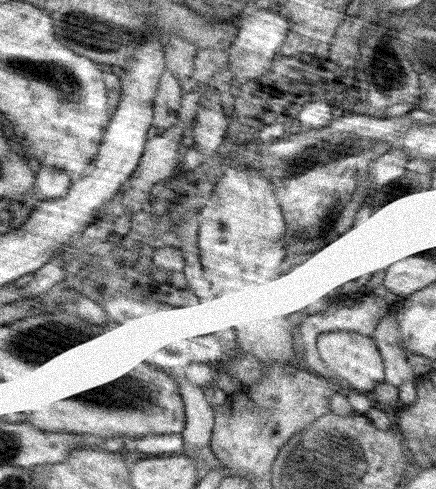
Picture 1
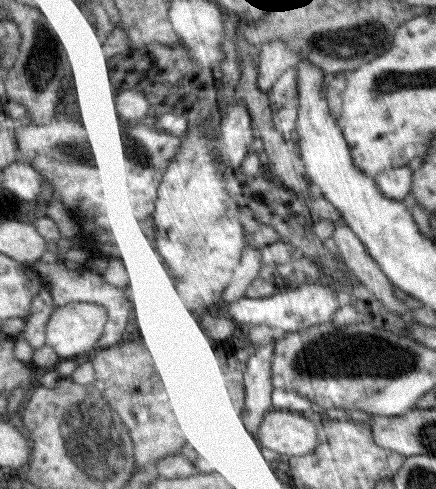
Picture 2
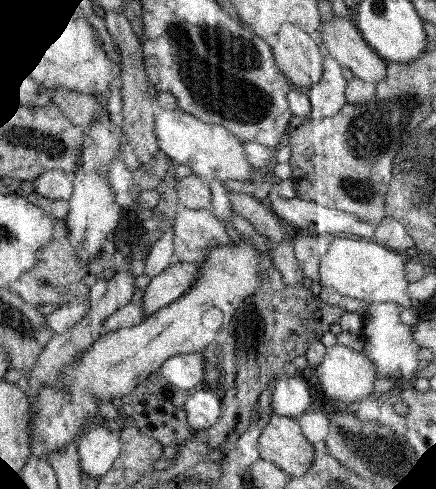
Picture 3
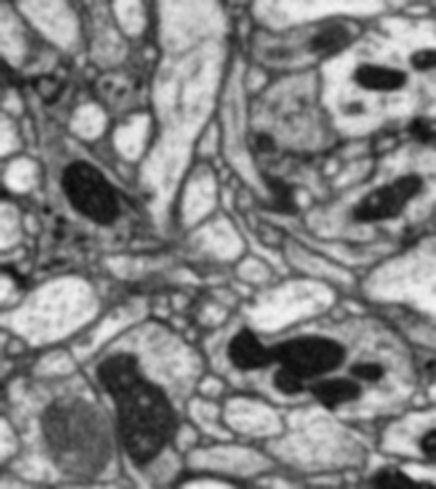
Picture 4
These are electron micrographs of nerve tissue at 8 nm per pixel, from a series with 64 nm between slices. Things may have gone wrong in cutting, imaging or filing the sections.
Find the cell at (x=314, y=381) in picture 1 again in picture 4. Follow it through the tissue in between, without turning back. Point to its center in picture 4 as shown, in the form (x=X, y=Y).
(x=143, y=378)

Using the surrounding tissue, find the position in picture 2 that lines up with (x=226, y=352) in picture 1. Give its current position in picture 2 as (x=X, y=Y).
(x=233, y=313)

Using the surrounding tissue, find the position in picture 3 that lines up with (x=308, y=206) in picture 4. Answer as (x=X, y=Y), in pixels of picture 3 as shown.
(x=110, y=196)

